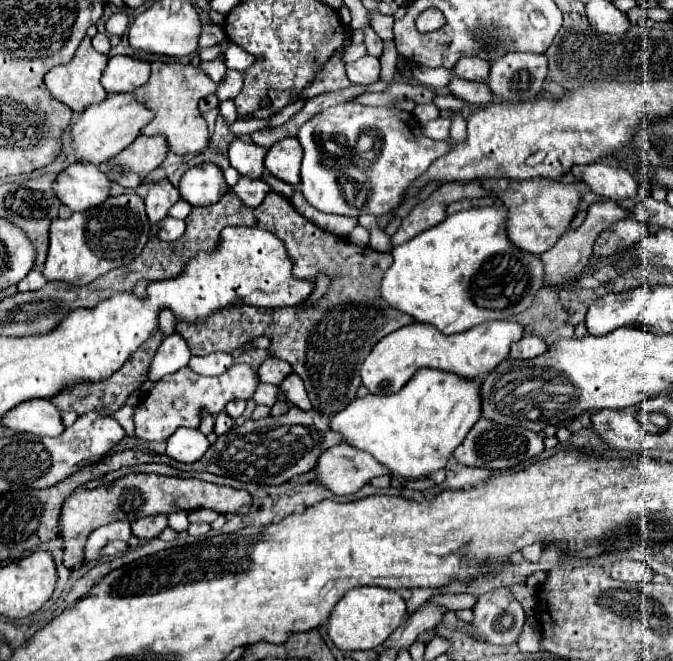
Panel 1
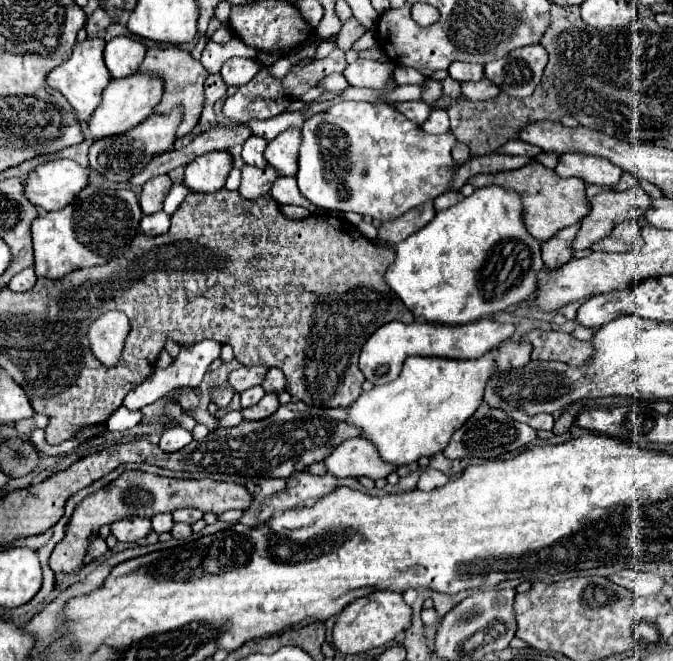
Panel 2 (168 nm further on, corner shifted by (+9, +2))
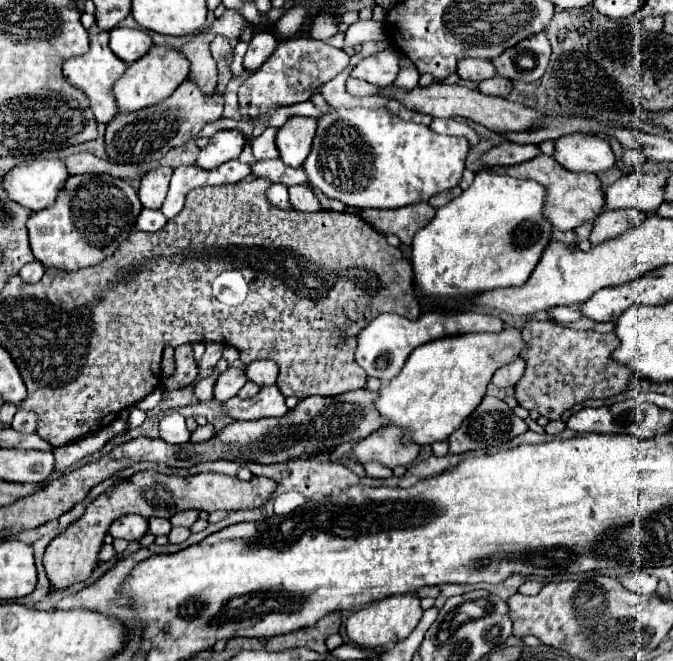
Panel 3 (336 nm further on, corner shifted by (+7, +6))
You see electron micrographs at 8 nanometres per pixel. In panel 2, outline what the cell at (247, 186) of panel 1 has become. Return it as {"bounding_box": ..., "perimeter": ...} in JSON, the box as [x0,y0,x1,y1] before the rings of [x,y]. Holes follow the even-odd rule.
{"bounding_box":[238,166,276,198],"perimeter":[[[244,166],[242,168],[242,182],[240,182],[240,188],[238,192],[244,196],[244,198],[260,198],[262,194],[268,194],[270,192],[270,186],[276,178],[276,170],[272,170],[270,166],[266,168],[254,168],[254,166]]]}

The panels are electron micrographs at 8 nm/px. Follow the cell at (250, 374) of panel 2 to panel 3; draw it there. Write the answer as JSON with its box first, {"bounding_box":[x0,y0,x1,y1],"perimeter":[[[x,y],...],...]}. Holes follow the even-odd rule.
{"bounding_box":[214,368,248,400],"perimeter":[[[228,368],[222,372],[214,382],[214,398],[216,400],[228,400],[238,394],[238,390],[248,382],[242,368]]]}

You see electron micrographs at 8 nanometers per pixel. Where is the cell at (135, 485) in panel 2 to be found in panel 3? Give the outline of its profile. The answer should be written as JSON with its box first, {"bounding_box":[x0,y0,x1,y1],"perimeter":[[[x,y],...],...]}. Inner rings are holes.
{"bounding_box":[44,472,276,590],"perimeter":[[[138,472],[128,482],[122,482],[114,488],[112,494],[98,496],[86,510],[86,514],[70,524],[64,532],[60,532],[44,552],[44,568],[48,580],[54,590],[66,590],[76,582],[84,582],[98,564],[98,552],[104,544],[106,530],[110,524],[126,514],[140,514],[142,518],[172,518],[178,510],[246,510],[260,508],[268,502],[272,492],[276,490],[276,482],[270,478],[250,478],[238,480],[234,476],[216,474],[216,472],[200,472],[194,476],[166,476],[158,472]]]}

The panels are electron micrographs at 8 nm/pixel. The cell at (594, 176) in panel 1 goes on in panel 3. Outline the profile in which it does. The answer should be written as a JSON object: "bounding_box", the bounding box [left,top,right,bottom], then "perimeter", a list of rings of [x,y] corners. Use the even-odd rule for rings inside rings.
{"bounding_box":[554,134,616,174],"perimeter":[[[566,134],[554,140],[554,148],[554,158],[572,172],[598,174],[612,168],[616,162],[610,142],[596,134]]]}

